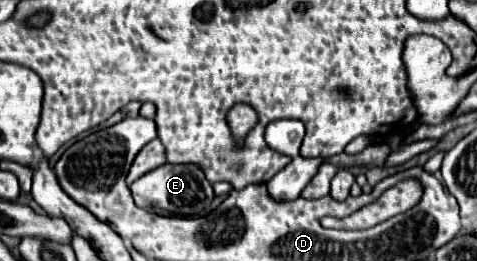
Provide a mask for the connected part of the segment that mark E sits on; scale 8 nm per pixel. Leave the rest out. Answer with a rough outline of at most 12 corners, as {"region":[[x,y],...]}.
{"region":[[163,164],[135,180],[139,208],[199,216],[213,188],[197,164]]}

